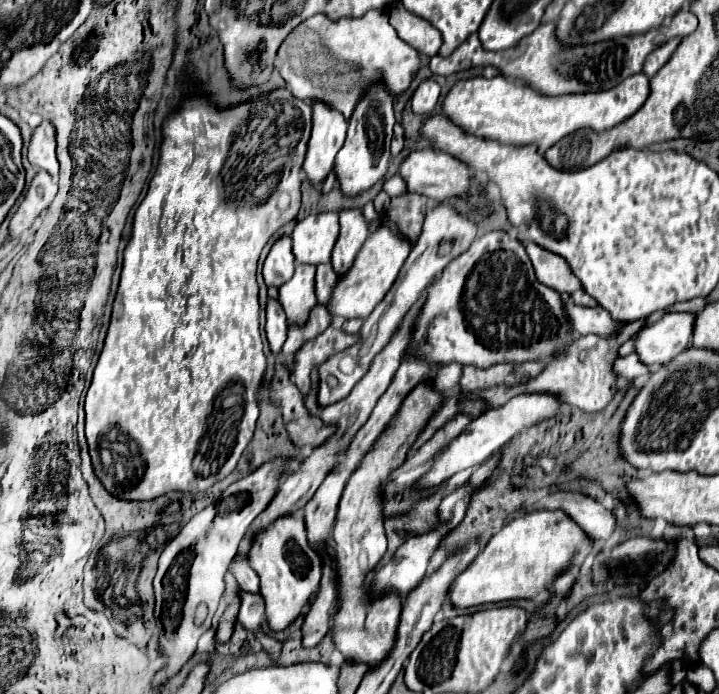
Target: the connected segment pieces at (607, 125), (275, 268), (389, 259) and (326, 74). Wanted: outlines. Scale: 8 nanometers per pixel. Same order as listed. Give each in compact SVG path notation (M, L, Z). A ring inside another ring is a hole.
M644 73L632 75L614 89L608 91L598 91L598 93L572 93L572 95L542 95L532 87L526 87L522 83L516 83L514 79L506 77L494 77L486 79L482 75L470 77L470 79L460 79L454 83L450 93L442 101L442 109L450 121L456 121L458 127L462 127L466 133L476 135L476 137L486 137L492 141L498 141L502 145L536 145L538 153L546 153L554 143L558 143L562 137L578 131L578 129L592 129L592 131L608 131L616 127L618 123L626 121L632 117L648 99L650 93L650 79Z
M282 235L270 249L264 261L264 281L266 285L280 287L294 273L294 255L292 255L292 239L290 235Z
M388 227L378 229L376 233L370 233L368 239L364 241L362 249L358 251L358 257L354 259L350 273L344 273L336 281L336 285L332 289L330 305L326 305L328 313L332 317L342 317L342 319L352 319L352 317L366 319L372 313L372 309L378 305L378 301L382 301L386 291L392 287L410 249L412 249L412 245L398 239Z
M368 11L358 19L344 17L340 21L330 21L326 15L314 15L302 21L302 25L286 37L282 53L278 53L278 71L294 97L304 101L322 99L342 111L346 119L354 111L354 85L358 85L358 81L370 81L376 69L390 93L406 91L420 69L418 53L394 33L386 11Z

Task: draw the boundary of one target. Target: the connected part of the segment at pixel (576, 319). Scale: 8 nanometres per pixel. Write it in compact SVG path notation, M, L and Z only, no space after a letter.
M566 303L566 313L572 321L572 331L580 335L598 333L600 337L614 337L614 329L622 329L622 321L614 321L606 309L598 307L578 307L574 303Z

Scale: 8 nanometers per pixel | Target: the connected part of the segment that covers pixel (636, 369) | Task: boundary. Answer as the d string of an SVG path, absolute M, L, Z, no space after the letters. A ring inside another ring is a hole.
M632 353L628 357L618 357L618 361L614 363L614 371L622 379L646 379L648 373L652 373L654 369L656 367L652 367L652 365L642 365L642 361L638 361L636 353Z

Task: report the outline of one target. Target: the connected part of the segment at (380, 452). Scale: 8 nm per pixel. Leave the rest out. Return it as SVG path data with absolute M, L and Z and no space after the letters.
M418 385L406 401L402 401L402 409L390 419L386 429L374 441L374 447L364 455L362 465L352 473L348 485L342 493L336 525L334 525L334 555L338 555L338 587L340 587L340 609L334 625L334 643L338 651L348 661L368 661L368 667L378 665L390 649L394 649L394 633L398 629L398 617L402 615L400 597L390 591L382 599L368 601L364 589L364 577L376 567L376 563L386 553L386 531L384 531L384 485L390 481L392 471L396 471L408 457L410 445L414 445L414 437L422 433L422 425L426 425L426 417L434 413L434 405L442 401L442 393L430 389L430 385Z

